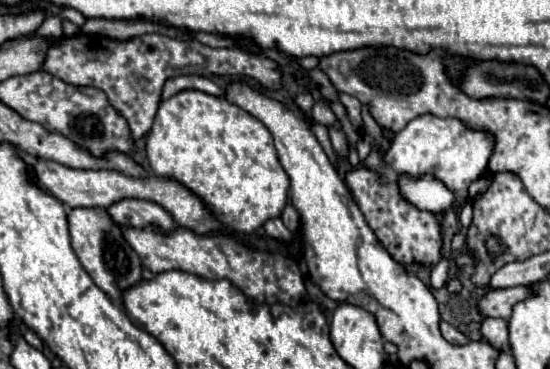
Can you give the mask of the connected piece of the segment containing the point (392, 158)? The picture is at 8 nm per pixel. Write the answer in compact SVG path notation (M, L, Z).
M420 115L396 133L384 155L384 161L396 173L408 173L412 177L432 173L442 179L448 189L464 191L472 181L486 173L494 145L496 137L490 131L472 129L456 117L440 119L436 115Z

